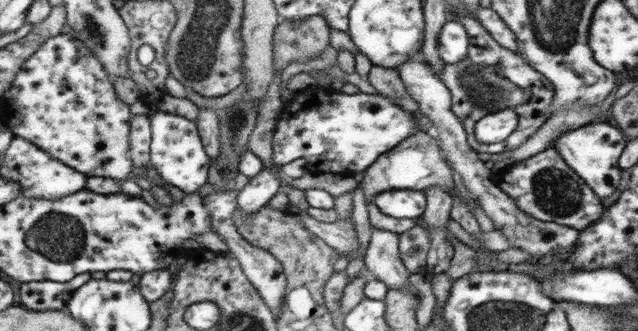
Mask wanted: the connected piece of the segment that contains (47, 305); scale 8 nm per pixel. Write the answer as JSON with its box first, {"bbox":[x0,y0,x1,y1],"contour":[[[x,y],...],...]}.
{"bbox":[20,272,92,311],"contour":[[[90,272],[78,274],[69,282],[28,282],[20,286],[20,304],[32,311],[63,311],[78,288],[92,278]]]}

